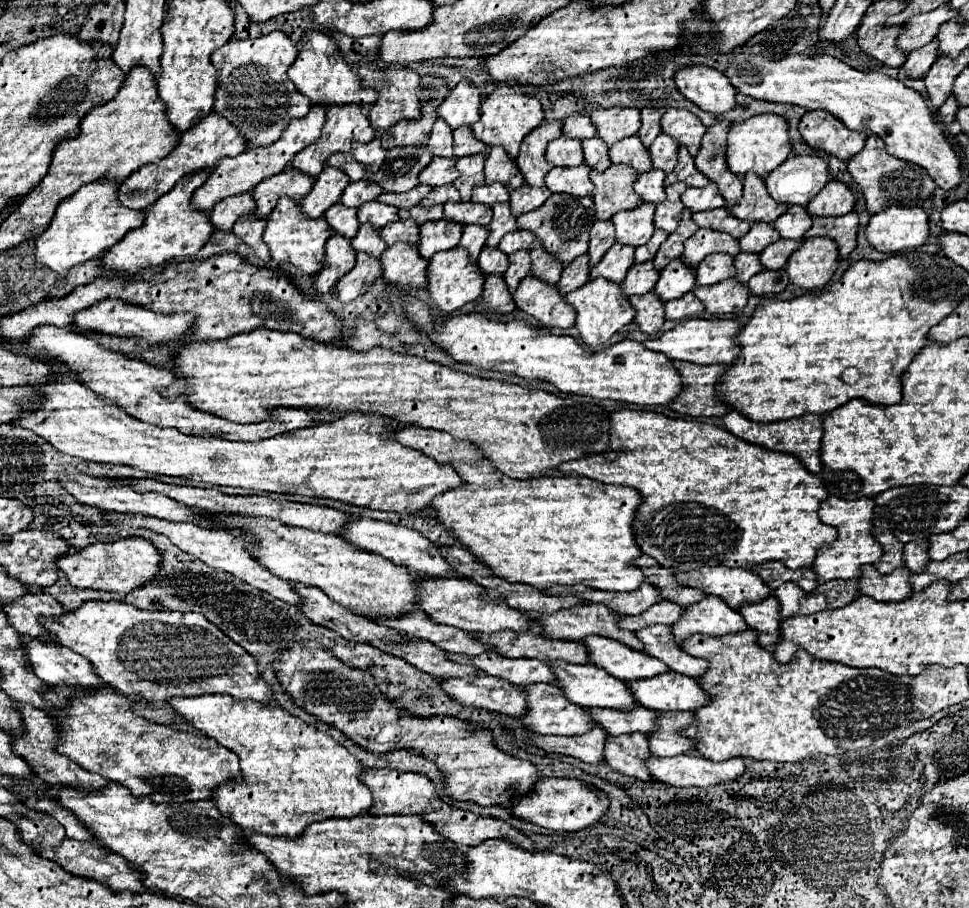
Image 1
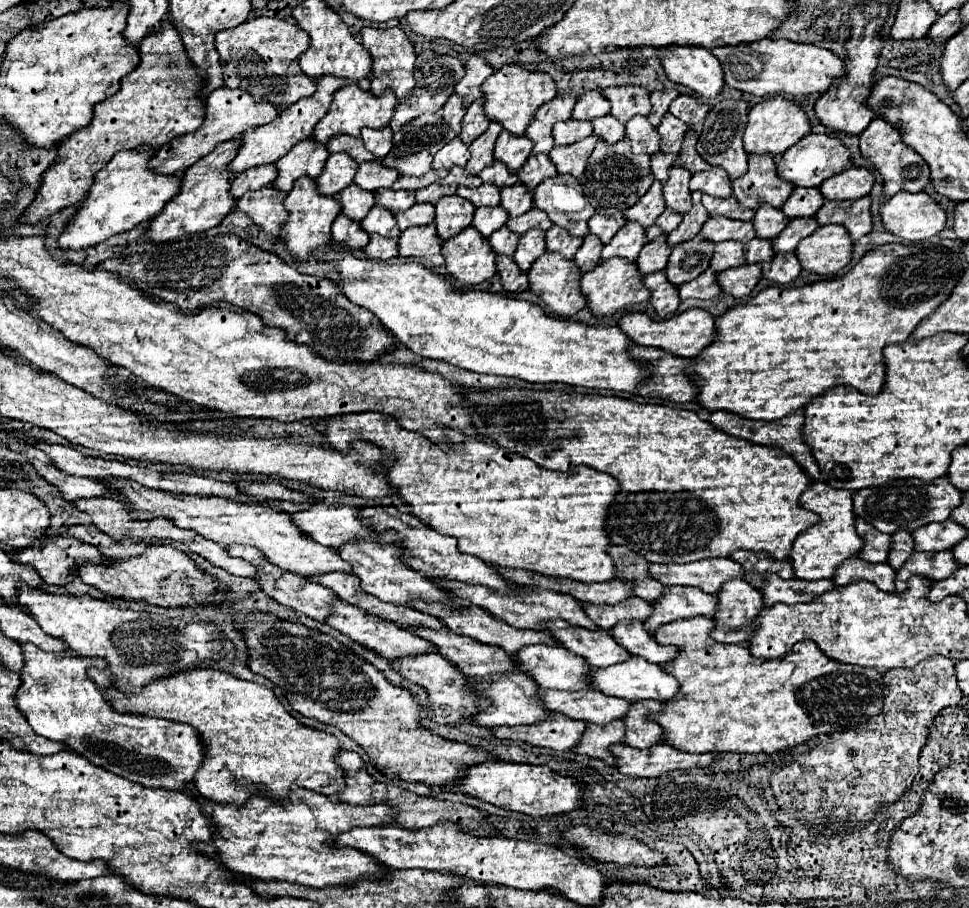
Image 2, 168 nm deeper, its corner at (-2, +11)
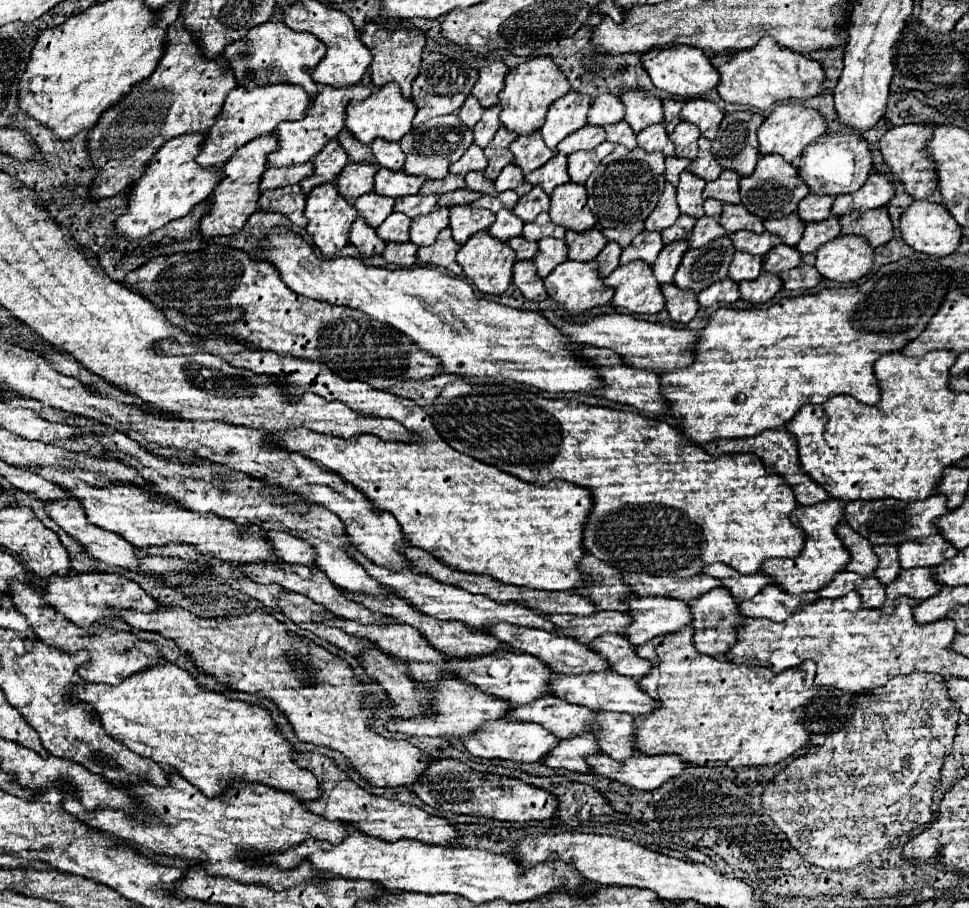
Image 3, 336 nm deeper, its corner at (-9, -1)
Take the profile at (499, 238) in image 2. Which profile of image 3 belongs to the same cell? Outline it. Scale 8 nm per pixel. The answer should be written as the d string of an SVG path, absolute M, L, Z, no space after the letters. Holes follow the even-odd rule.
M512 237L506 241L514 251L516 251L516 259L522 261L522 259L532 259L538 251L538 243L536 241L528 241L524 237Z

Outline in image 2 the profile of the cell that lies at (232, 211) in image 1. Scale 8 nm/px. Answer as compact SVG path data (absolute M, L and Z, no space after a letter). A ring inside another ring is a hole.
M261 165L261 167L247 169L245 173L239 173L235 177L229 193L233 195L233 199L239 199L247 191L257 191L257 189L271 185L273 177L277 177L277 171L273 169L273 165Z

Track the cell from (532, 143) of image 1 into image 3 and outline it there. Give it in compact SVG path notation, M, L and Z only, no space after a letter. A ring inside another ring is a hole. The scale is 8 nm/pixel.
M568 91L564 97L560 97L550 105L546 123L540 129L540 133L546 145L552 147L552 151L556 151L556 145L564 137L586 125L586 113L590 105L592 105L592 97L576 91Z

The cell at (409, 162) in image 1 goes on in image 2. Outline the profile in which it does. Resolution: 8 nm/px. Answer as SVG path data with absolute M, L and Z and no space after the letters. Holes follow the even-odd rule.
M425 113L417 117L417 121L411 121L409 125L403 125L397 133L393 133L393 149L385 159L381 159L381 165L399 171L401 175L421 177L431 169L431 161L435 153L453 137L455 133L449 133L449 125L441 121L441 113Z

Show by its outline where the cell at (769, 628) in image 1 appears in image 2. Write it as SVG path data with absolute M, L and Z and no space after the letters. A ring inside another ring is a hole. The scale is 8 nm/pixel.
M745 579L725 583L721 589L719 609L715 615L717 627L713 629L711 637L719 643L733 643L743 645L755 631L755 621L761 613L763 593L749 585Z

